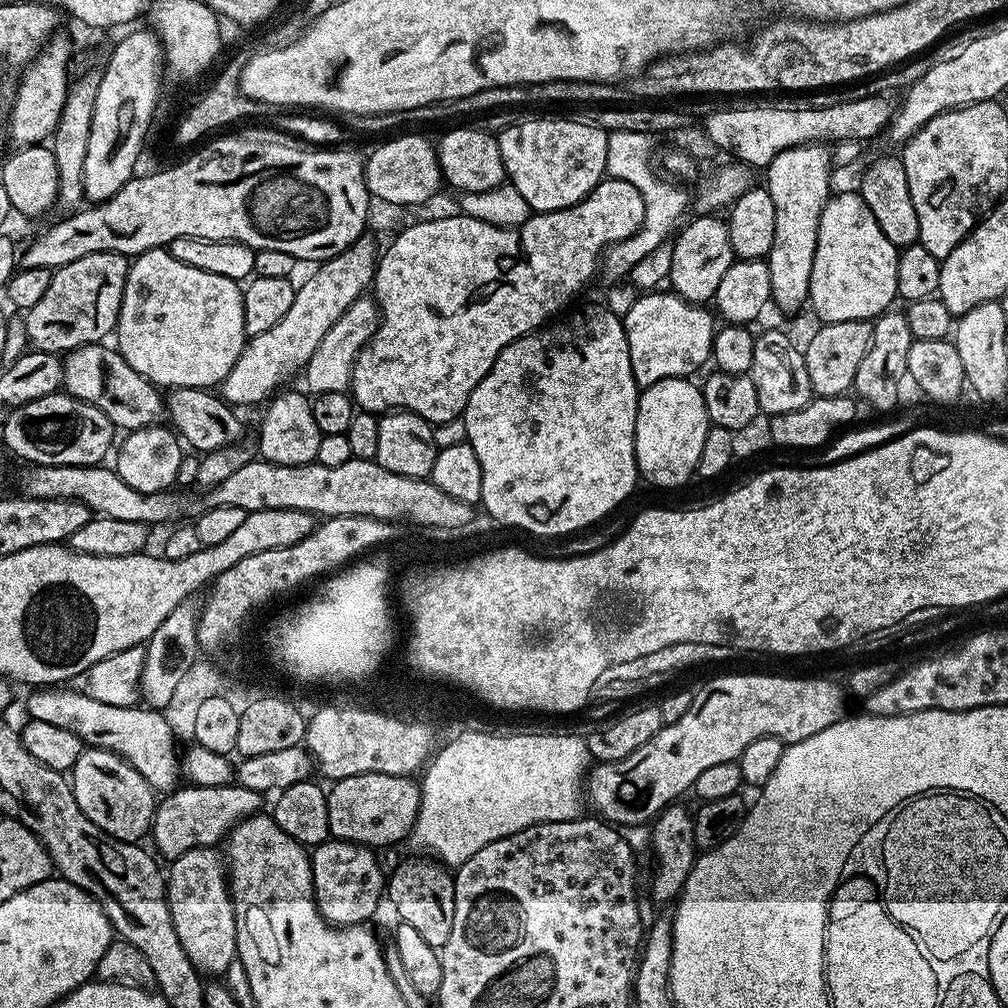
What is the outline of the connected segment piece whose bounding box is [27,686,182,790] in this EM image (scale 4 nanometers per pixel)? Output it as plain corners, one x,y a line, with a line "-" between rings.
44,686
29,692
32,693
28,696
27,715
31,719
50,722
50,726
62,726
62,730
78,734
89,748
110,750
123,756
154,790
172,790
181,783
182,756
178,748
176,752
176,736
163,711
151,706
109,706
71,686

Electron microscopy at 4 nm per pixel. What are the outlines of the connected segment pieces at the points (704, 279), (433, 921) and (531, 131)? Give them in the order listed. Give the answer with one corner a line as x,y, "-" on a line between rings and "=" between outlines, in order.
696,214
675,233
671,241
672,261
667,283
671,291
691,304
707,305
715,297
718,282
734,263
728,225
719,215
=
420,858
424,860
401,859
395,867
391,869
386,880
386,900
392,903
392,908
397,912
399,923
412,927
425,942
430,942
439,950
446,946
450,939
450,930
454,930
454,876
445,865
432,858
=
524,120
498,133
507,183
526,198
533,213
580,204
606,176
608,132
580,120

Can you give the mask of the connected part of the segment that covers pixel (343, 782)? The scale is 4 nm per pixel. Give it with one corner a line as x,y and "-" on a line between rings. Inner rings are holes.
354,774
335,781
327,789
330,810
330,833
335,839
367,844
380,850
383,844
396,846
399,840
407,841
416,825
420,809
420,784
412,776
394,774

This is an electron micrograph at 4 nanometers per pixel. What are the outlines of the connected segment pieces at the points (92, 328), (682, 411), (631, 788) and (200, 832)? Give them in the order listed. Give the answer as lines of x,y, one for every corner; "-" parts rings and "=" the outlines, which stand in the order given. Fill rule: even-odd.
113,252
86,254
78,262
55,269
50,287
33,308
27,309
24,332
38,352
67,354
73,348
101,343
113,335
128,277
129,257
=
688,378
663,380
643,389
636,411
636,470
660,488
680,488
696,476
702,442
709,430
704,393
=
716,676
700,693
697,691
693,695
690,710
686,710
678,722
665,724
646,746
634,750
630,758
597,763
586,777
587,799
613,826
648,824
668,805
679,801
680,795
695,785
698,774
722,762
739,761
742,750
746,750
750,742
773,736
785,745
797,744
818,734
818,730
826,730
826,726
834,726
834,722
845,719
849,697
841,685
840,688
832,680
807,680
804,676
=
235,782
221,788
180,786
165,796
168,797
157,803
156,813
152,815
150,840
156,843
155,851
168,862
177,860
188,850
219,845
219,840
221,843
237,824
261,811
261,793

